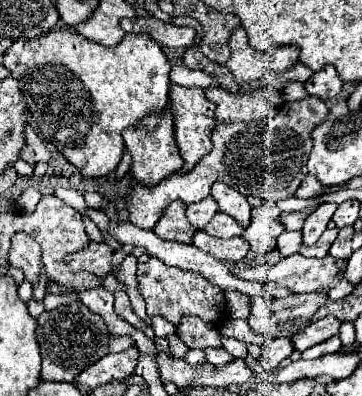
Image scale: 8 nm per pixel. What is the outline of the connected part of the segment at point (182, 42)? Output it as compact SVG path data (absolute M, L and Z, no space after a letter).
M140 16L134 20L124 18L122 28L132 34L148 34L152 40L156 40L160 46L168 48L190 48L196 40L196 30L188 26L174 26L162 20L156 20L152 16Z

